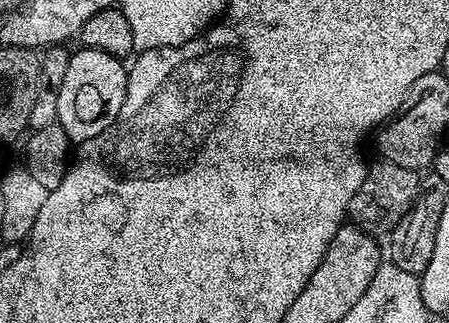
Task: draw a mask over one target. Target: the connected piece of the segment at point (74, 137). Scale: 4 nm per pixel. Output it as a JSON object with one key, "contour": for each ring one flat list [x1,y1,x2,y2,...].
{"contour":[[82,47,66,60,64,81,58,94,58,117,56,122,62,126,71,144,77,145,104,133,120,113,126,96,126,77,128,67,125,62,100,49]]}

